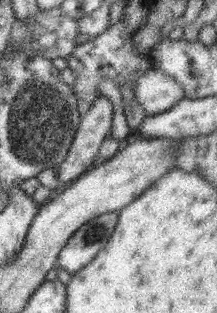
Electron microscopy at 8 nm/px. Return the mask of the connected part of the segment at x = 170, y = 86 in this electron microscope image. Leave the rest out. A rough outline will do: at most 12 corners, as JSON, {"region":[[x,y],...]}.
{"region":[[158,69],[139,76],[134,96],[146,115],[184,97],[182,85]]}

